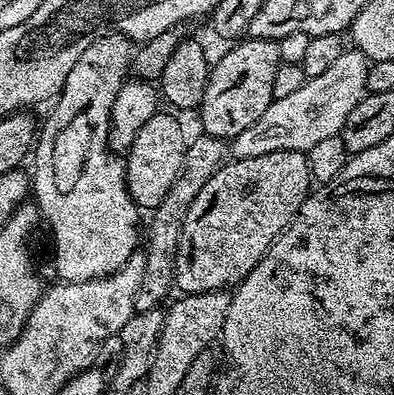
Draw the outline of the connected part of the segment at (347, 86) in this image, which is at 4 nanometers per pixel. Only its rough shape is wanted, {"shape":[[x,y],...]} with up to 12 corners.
{"shape":[[345,50],[232,136],[236,160],[340,135],[371,62]]}

